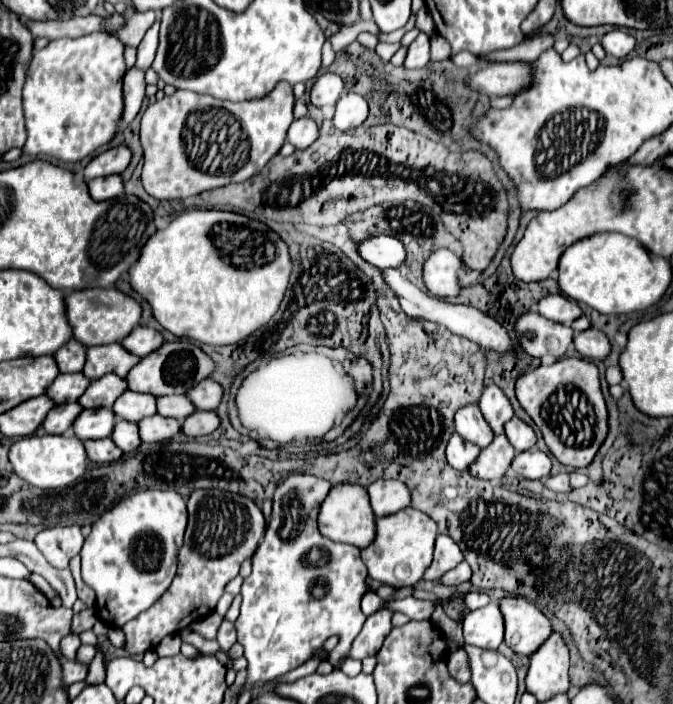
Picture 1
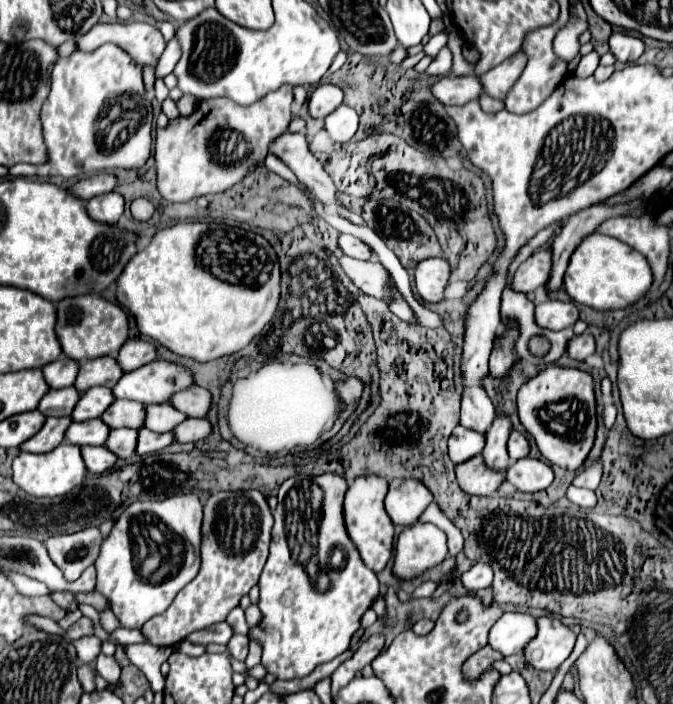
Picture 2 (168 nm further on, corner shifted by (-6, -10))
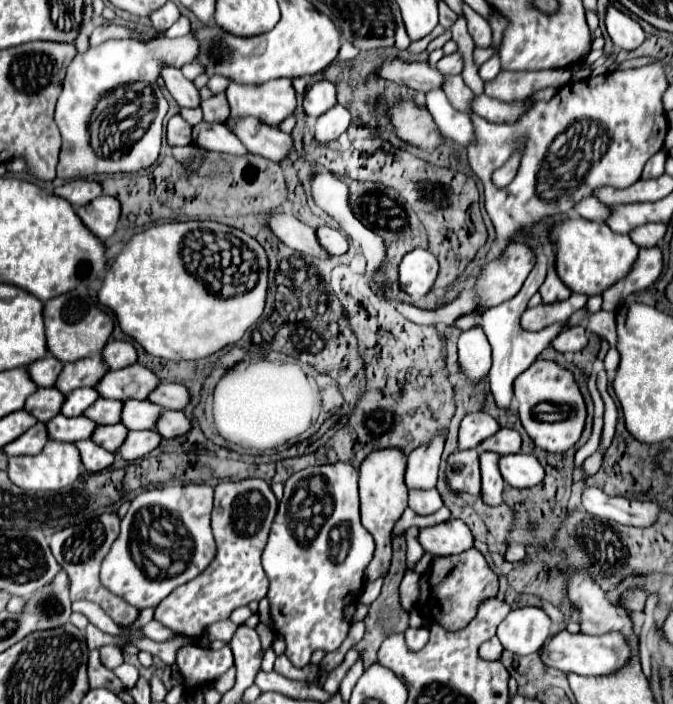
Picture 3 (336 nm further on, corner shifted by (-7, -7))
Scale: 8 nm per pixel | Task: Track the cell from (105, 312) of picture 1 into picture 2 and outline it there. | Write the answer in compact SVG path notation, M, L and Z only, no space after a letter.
M96 294L64 298L58 302L56 310L58 310L56 336L62 344L62 350L78 362L108 354L116 356L122 344L128 340L128 328L130 328L128 314L118 304L112 304Z

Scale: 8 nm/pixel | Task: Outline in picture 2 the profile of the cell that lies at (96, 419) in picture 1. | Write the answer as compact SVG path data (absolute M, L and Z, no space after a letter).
M93 418L84 422L72 422L66 430L66 440L76 446L102 446L106 444L108 434L110 428L106 428L100 418Z

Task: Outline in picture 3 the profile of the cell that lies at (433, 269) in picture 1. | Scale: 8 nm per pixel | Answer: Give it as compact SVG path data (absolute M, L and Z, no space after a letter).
M413 249L399 263L399 285L411 297L423 297L437 279L439 263L427 249Z

